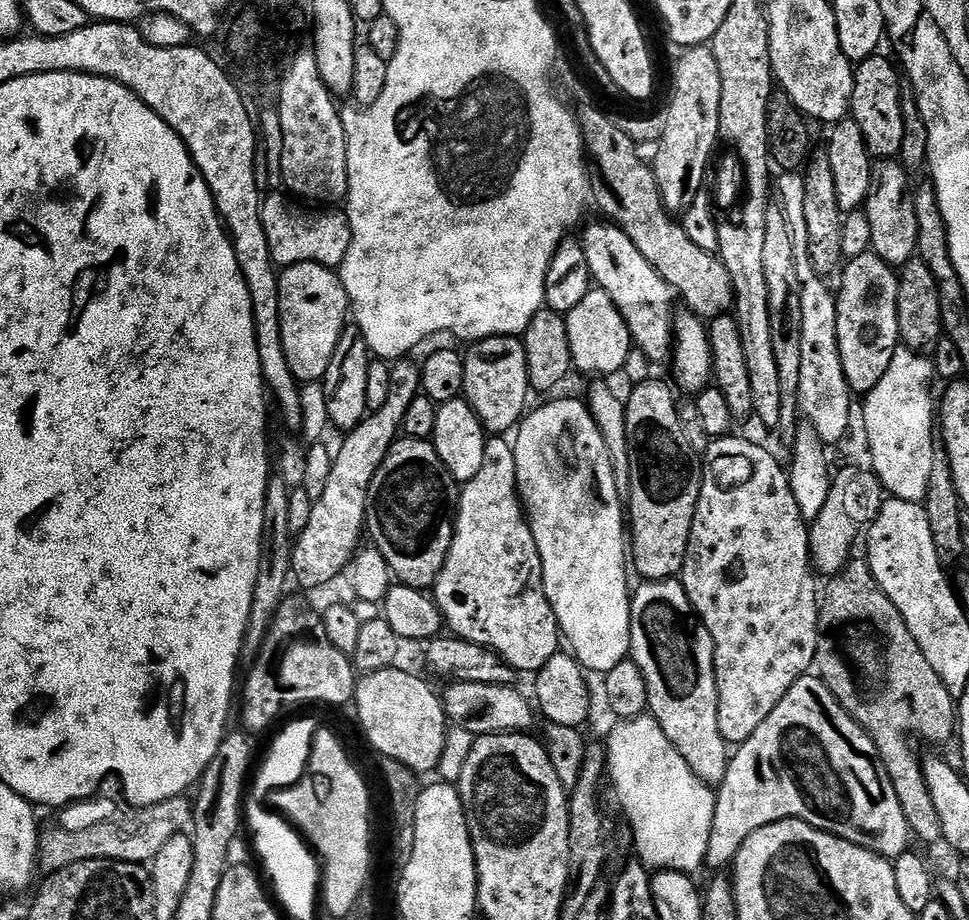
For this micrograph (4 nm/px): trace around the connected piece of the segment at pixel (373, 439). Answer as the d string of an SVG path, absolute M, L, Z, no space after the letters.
M401 358L395 361L391 365L392 386L386 404L376 412L365 415L364 419L360 421L360 425L345 435L347 437L344 440L344 445L338 450L335 449L330 474L328 474L322 496L311 505L312 513L309 514L304 529L301 530L300 534L298 532L294 540L291 575L302 587L320 588L323 584L330 583L343 568L345 571L351 565L353 556L361 547L360 536L362 540L362 533L365 531L364 515L366 514L368 487L378 470L378 466L386 458L388 451L392 449L392 445L401 431L404 415L406 410L410 408L410 402L414 402L414 398L421 395L420 370L421 365L417 361L415 364L412 358Z

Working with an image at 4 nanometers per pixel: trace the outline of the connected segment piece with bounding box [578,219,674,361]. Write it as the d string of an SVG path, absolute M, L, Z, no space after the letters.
M600 220L593 224L585 223L584 233L578 236L580 248L586 254L589 277L595 287L610 296L610 302L624 319L638 352L648 360L667 361L674 336L674 314L670 312L672 296L668 284L654 270L654 266L642 258L642 250L638 250L638 246L626 238L621 228Z

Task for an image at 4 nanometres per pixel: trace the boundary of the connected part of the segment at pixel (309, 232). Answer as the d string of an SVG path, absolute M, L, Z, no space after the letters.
M267 193L261 201L260 217L273 263L277 267L285 268L310 261L337 269L345 260L352 237L347 215L343 211L328 212L332 210L310 212L294 204L296 202L289 197L286 198L280 194Z

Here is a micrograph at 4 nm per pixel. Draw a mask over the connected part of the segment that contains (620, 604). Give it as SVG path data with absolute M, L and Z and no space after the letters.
M556 400L553 404L544 404L541 408L536 408L527 413L521 419L514 435L516 440L511 441L512 453L514 454L514 466L516 467L516 491L519 495L521 505L523 505L524 515L528 522L528 529L532 531L532 537L537 544L537 552L541 560L541 578L544 581L545 598L552 607L552 613L556 615L556 627L560 629L561 637L569 644L571 655L574 657L581 669L589 673L600 672L607 674L611 668L618 666L621 660L625 659L627 648L630 648L630 640L626 635L626 613L629 611L630 596L624 593L624 588L620 583L624 580L624 564L626 568L626 528L624 524L619 524L617 517L620 512L611 502L609 495L609 485L617 481L616 475L612 473L613 465L610 463L610 453L604 444L604 436L600 429L589 426L579 432L572 428L576 424L576 404L572 400Z

